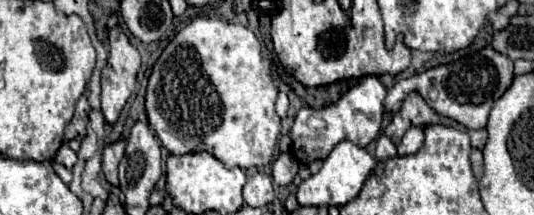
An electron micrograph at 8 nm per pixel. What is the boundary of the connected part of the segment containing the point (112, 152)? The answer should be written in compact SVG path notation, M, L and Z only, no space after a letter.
M118 140L114 144L108 144L102 152L102 174L106 182L112 186L118 186L118 164L120 164L120 158L124 156L124 146L126 144Z

